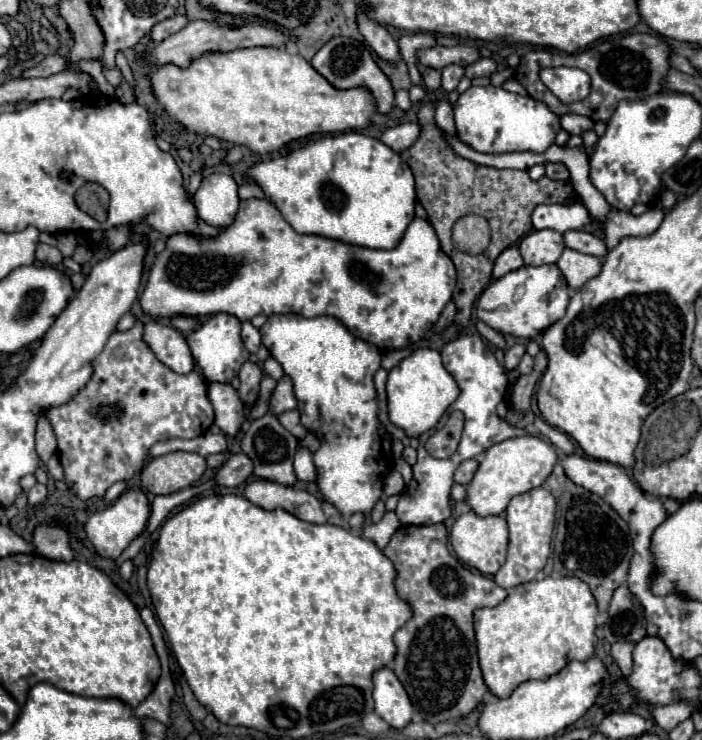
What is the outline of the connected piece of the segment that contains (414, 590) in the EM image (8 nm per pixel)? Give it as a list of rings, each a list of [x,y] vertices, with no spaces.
[[[444,524],[402,526],[390,538],[388,546],[384,548],[384,554],[396,566],[398,594],[412,604],[412,612],[414,612],[414,616],[394,634],[394,644],[398,648],[398,654],[394,658],[392,672],[398,676],[398,680],[406,688],[418,714],[428,722],[438,724],[450,718],[466,716],[480,704],[482,696],[488,692],[488,686],[478,666],[476,640],[474,640],[474,628],[472,628],[474,610],[484,606],[498,606],[508,596],[508,592],[496,586],[494,578],[468,570],[466,566],[460,564],[460,560],[454,554],[450,554],[448,532]]]

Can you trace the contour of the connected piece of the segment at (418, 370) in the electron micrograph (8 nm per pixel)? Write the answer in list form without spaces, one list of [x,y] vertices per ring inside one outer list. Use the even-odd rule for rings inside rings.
[[[420,348],[388,372],[386,394],[388,394],[390,422],[402,428],[410,438],[418,438],[422,432],[438,424],[446,408],[458,398],[460,388],[444,368],[440,354],[428,348]]]

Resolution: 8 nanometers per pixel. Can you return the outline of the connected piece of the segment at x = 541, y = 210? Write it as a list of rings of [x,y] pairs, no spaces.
[[[574,202],[572,206],[542,204],[536,206],[536,210],[532,212],[532,224],[536,230],[550,228],[564,234],[566,230],[578,230],[588,222],[590,222],[590,214],[580,202]]]

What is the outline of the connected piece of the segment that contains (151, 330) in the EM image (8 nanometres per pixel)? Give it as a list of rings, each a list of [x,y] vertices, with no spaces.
[[[148,322],[144,326],[144,342],[152,348],[156,358],[164,362],[176,374],[188,374],[194,368],[192,354],[184,336],[172,326],[164,326],[158,322]]]

